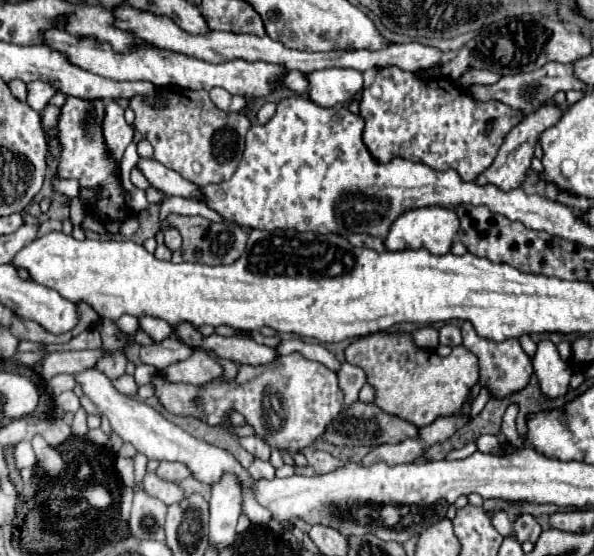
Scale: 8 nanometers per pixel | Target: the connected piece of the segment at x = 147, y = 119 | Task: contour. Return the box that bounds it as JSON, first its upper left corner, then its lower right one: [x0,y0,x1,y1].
[129,87,251,185]

